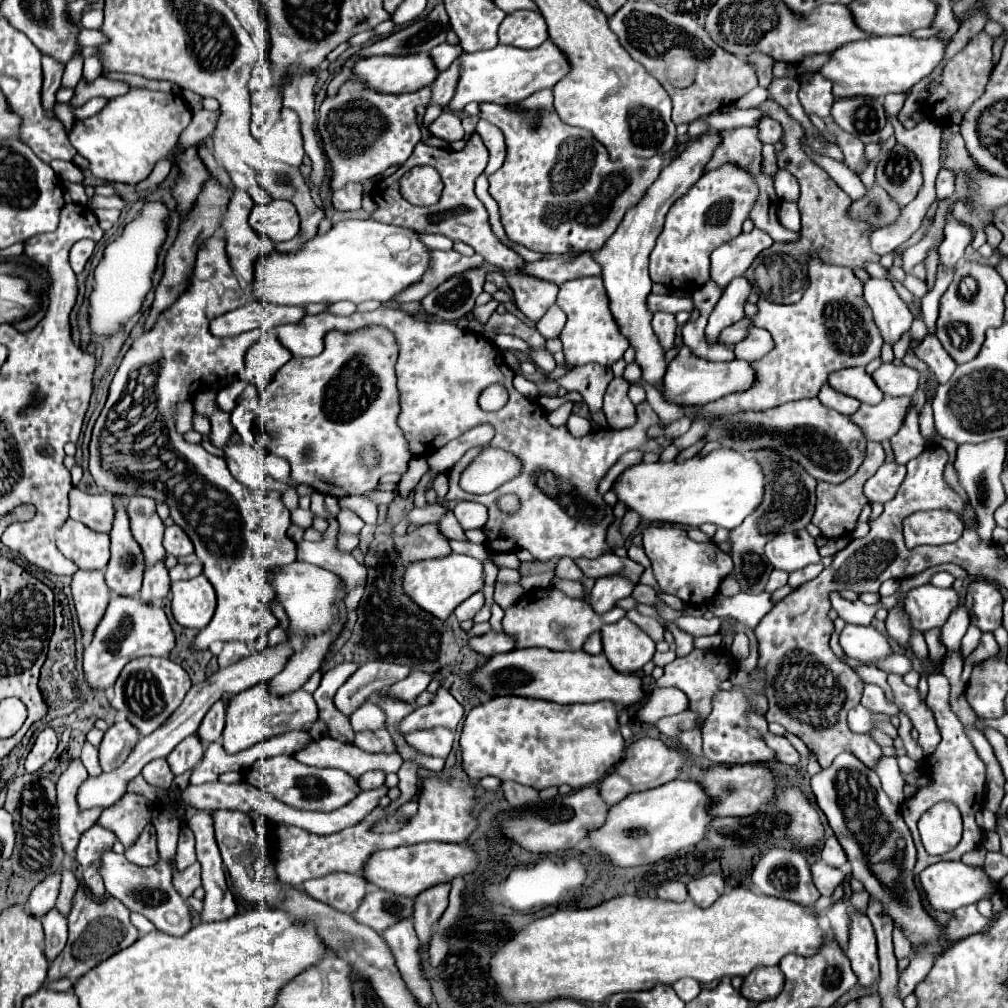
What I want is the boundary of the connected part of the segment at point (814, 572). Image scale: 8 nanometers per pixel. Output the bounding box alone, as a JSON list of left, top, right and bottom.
[788,564,823,588]

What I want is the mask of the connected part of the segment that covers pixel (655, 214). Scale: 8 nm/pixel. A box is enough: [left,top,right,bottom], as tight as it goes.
[595,132,719,392]

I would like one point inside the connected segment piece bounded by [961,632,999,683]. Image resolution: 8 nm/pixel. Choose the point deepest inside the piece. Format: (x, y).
(988, 647)

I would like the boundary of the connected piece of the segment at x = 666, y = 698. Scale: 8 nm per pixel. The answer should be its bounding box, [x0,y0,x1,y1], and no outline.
[639,688,689,724]

